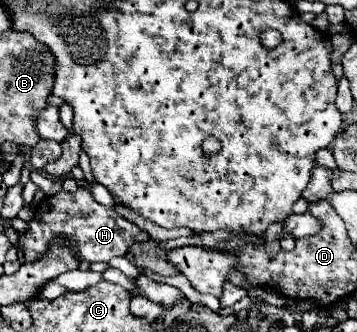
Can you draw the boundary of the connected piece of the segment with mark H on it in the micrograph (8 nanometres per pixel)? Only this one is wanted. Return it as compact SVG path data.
M80 186L76 190L76 194L64 192L64 196L66 198L60 198L60 194L58 194L52 198L52 202L46 200L40 206L42 214L36 214L36 218L30 222L30 232L20 234L22 244L24 244L22 252L24 252L26 262L36 262L38 258L42 258L42 254L48 250L48 244L56 236L56 232L64 232L70 238L74 250L82 256L82 260L88 260L88 262L108 262L114 256L126 256L130 244L150 240L148 232L144 232L136 224L124 220L110 208L98 204L94 200L94 196L90 194L90 190Z

